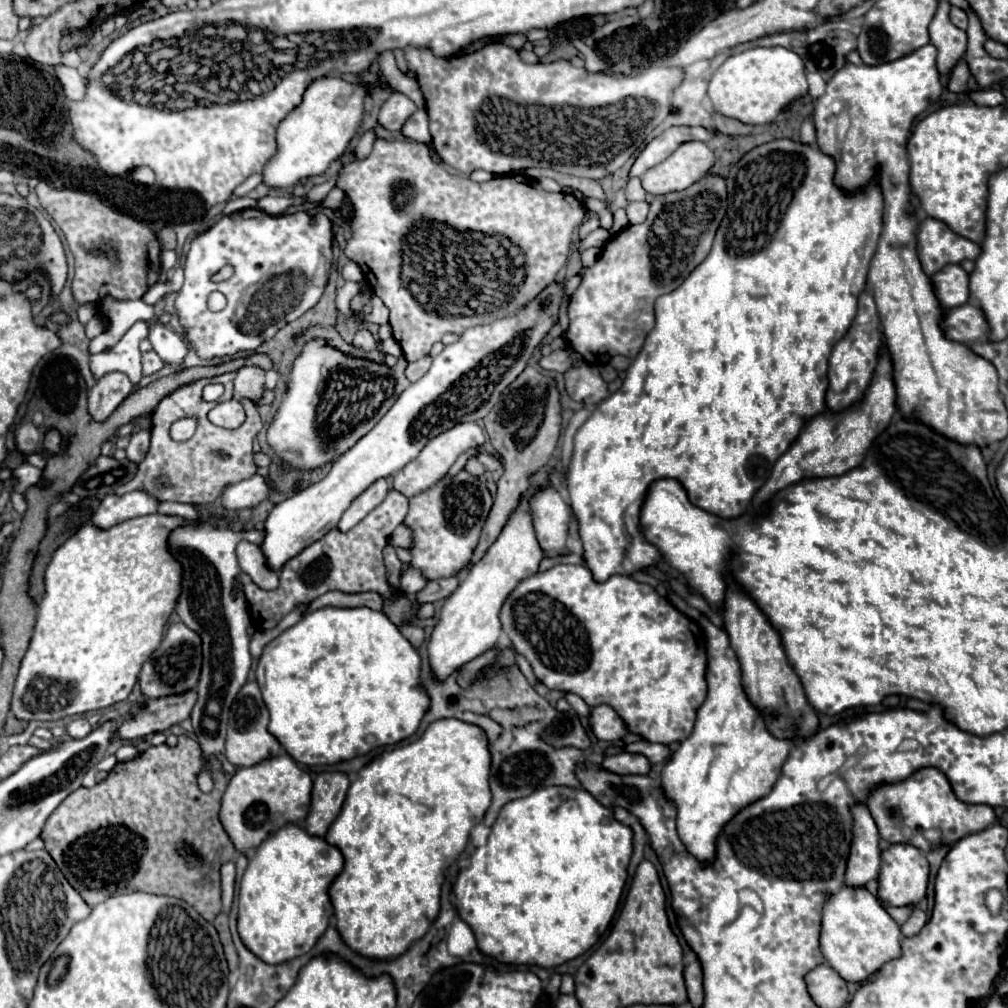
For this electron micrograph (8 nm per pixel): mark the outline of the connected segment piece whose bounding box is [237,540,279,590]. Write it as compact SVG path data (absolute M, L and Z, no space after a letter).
M241 540L237 546L237 558L241 570L261 588L261 590L275 590L279 586L279 574L265 566L265 558L257 544Z

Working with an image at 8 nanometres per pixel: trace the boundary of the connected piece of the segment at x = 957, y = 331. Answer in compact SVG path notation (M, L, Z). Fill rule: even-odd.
M971 303L943 313L943 332L950 340L968 344L986 339L989 325L981 308Z

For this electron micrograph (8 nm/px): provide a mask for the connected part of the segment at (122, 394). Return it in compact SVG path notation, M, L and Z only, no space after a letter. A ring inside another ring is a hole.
M123 372L103 376L89 392L89 414L95 422L105 422L115 408L131 394L131 380Z

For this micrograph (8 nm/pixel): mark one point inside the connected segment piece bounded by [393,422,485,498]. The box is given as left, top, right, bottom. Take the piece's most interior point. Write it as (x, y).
(429, 467)

